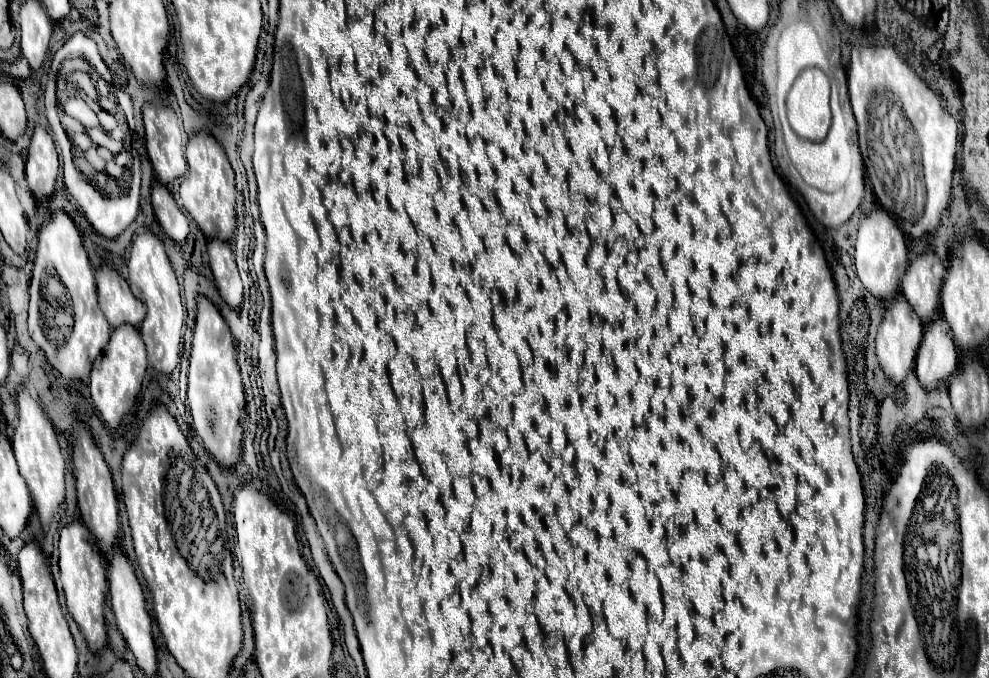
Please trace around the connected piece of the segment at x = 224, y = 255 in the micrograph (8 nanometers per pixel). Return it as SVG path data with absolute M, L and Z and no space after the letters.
M211 239L207 245L207 251L209 251L209 265L215 277L215 285L223 301L231 309L237 309L239 303L243 301L243 285L235 265L235 255L231 245L219 239Z

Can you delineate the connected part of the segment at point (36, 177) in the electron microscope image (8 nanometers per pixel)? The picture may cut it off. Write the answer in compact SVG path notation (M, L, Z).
M35 127L25 161L25 181L35 199L41 201L53 195L57 171L59 171L59 155L55 143L47 133L47 129Z

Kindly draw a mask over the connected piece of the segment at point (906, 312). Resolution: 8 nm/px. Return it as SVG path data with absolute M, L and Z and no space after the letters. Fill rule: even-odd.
M897 295L893 301L889 301L885 305L885 317L879 325L879 333L875 337L875 345L877 345L877 361L885 373L885 377L899 387L905 377L913 371L915 365L915 357L919 351L919 343L923 337L923 325L921 319L915 315L915 311L909 307L909 303L905 301L903 295Z

